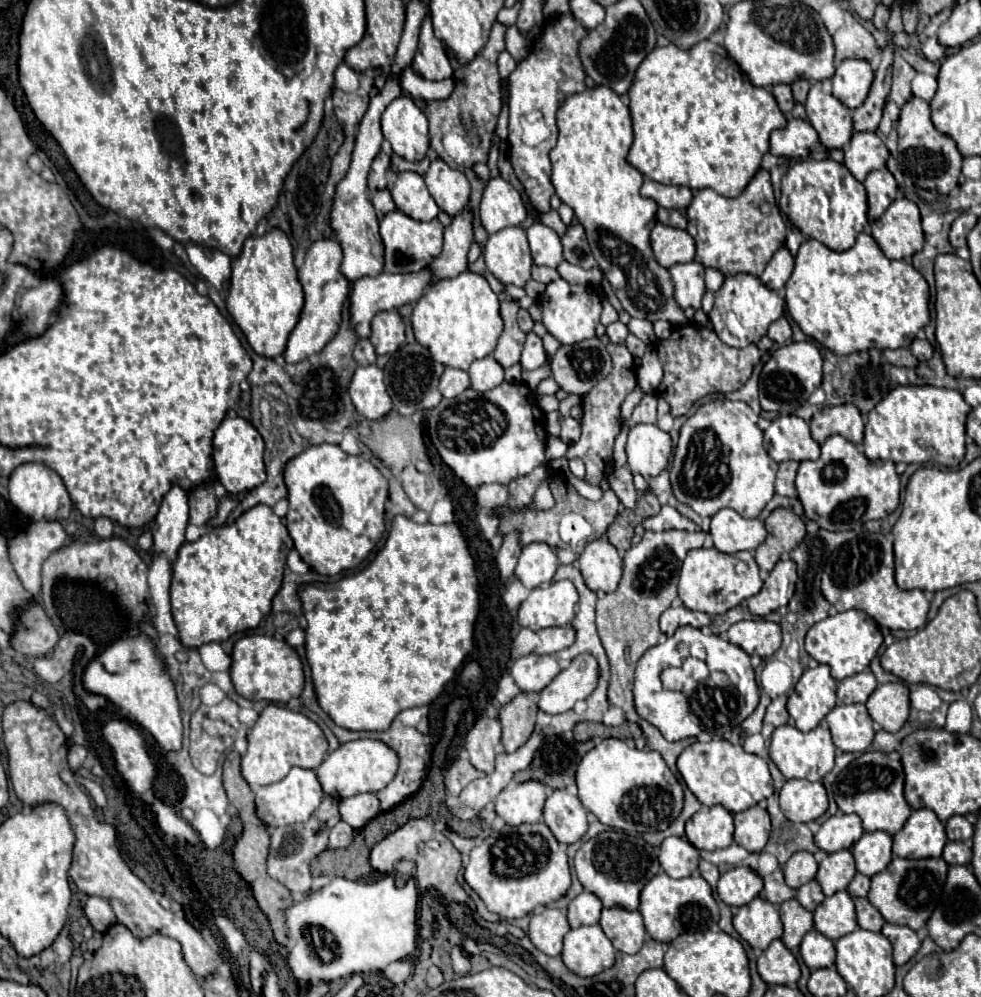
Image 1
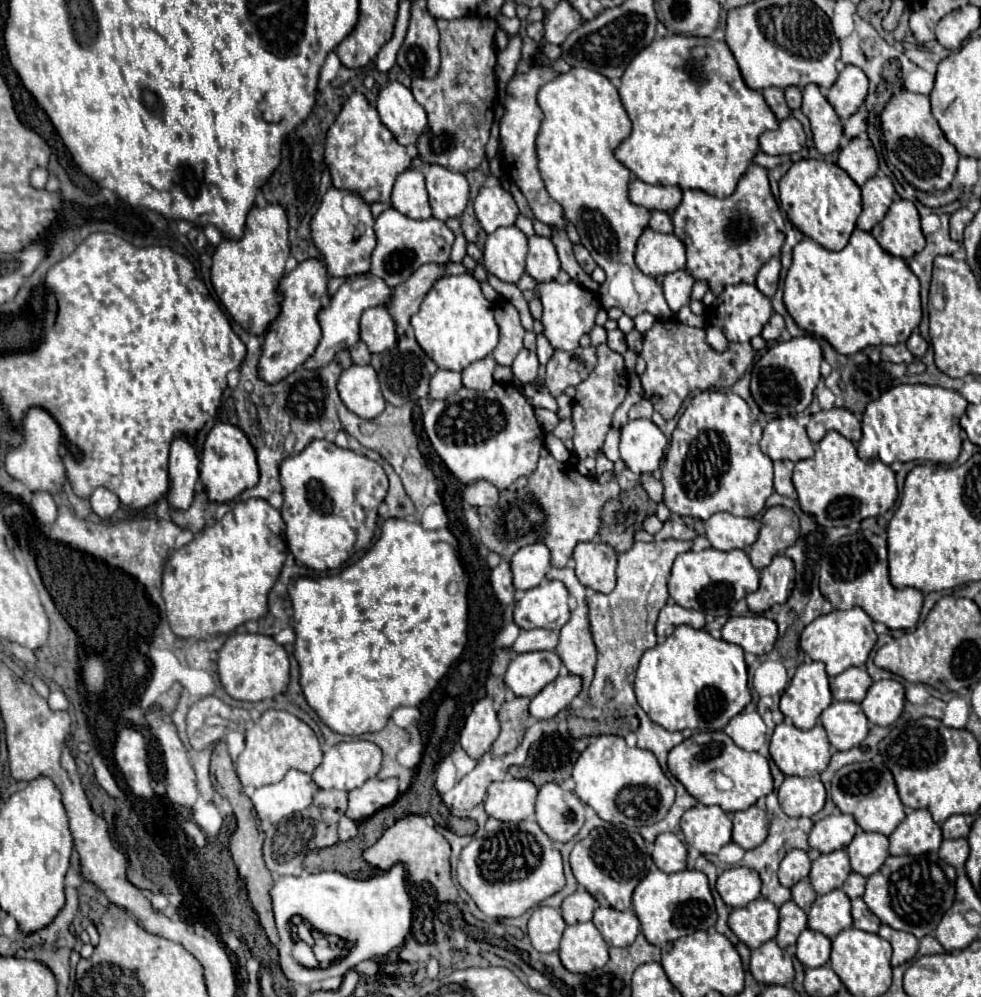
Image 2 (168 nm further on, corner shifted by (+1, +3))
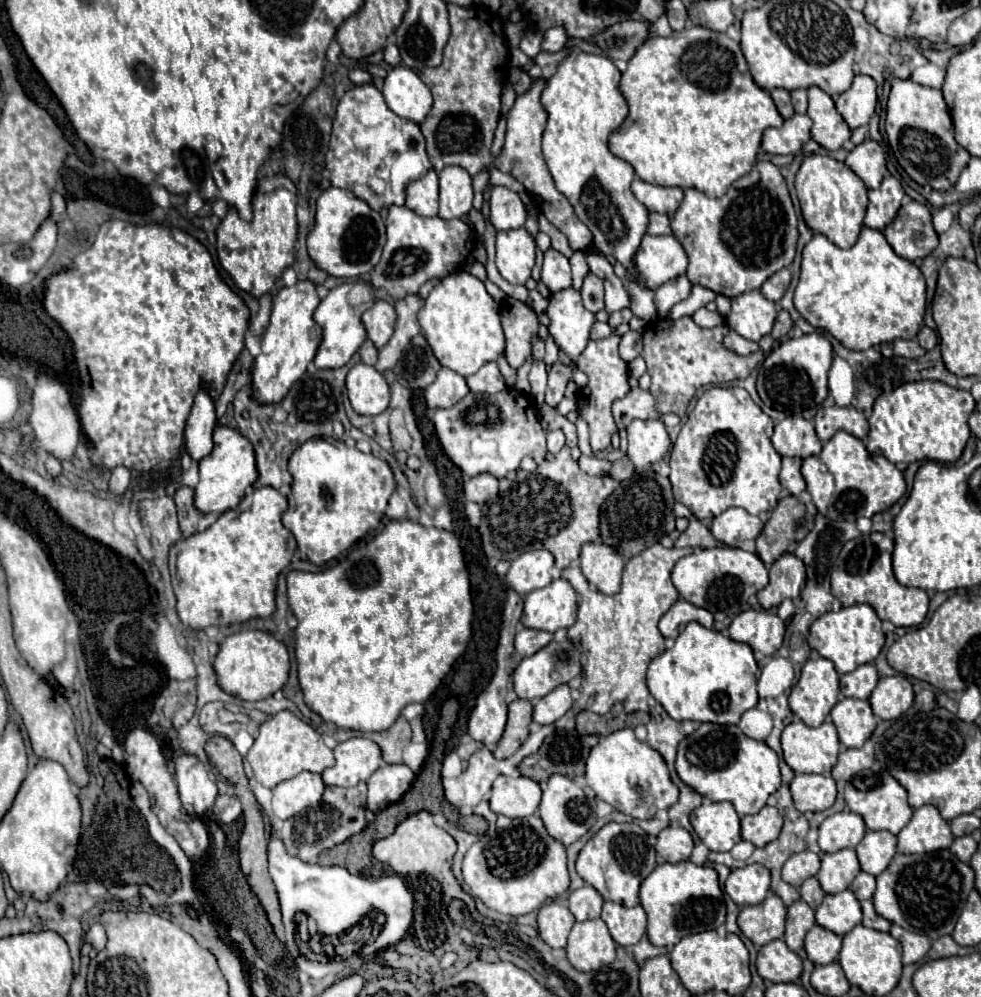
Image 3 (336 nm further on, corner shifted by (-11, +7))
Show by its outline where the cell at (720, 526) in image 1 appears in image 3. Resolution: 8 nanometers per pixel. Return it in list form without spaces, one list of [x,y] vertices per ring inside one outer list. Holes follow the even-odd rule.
[[[729,508],[719,514],[711,524],[711,534],[727,546],[737,546],[743,540],[755,540],[761,530],[761,518],[749,514],[743,508]]]

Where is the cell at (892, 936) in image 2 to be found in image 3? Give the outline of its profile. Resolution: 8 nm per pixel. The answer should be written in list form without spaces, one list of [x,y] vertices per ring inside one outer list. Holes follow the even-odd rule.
[[[891,926],[893,938],[897,938],[903,946],[903,964],[915,964],[923,960],[931,948],[931,940],[923,934],[913,934],[909,930],[903,930],[901,926]]]

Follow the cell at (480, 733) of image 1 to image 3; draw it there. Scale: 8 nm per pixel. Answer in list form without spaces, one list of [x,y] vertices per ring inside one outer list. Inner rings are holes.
[[[509,590],[509,596],[505,600],[505,610],[503,610],[503,618],[501,618],[501,632],[499,632],[499,644],[497,644],[497,668],[495,668],[495,674],[491,678],[491,682],[487,684],[487,688],[477,696],[477,704],[469,716],[469,724],[467,724],[467,730],[471,734],[473,740],[485,744],[487,748],[493,748],[503,730],[505,730],[505,722],[507,722],[507,702],[503,698],[503,688],[507,686],[507,680],[509,680],[509,674],[515,670],[517,662],[511,658],[513,656],[513,636],[515,636],[515,626],[519,622],[523,614],[523,596],[519,596],[515,590]]]

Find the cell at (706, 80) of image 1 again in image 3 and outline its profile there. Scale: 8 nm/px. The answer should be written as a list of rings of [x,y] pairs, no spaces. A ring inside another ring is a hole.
[[[693,26],[693,28],[685,28],[681,32],[673,32],[671,36],[667,38],[649,38],[649,42],[645,42],[645,46],[641,46],[641,50],[637,50],[637,54],[633,54],[633,58],[629,58],[627,62],[627,70],[621,74],[621,82],[619,82],[619,90],[629,106],[629,114],[625,118],[625,122],[609,136],[609,150],[629,162],[635,170],[635,174],[643,180],[643,182],[649,182],[649,184],[657,184],[657,186],[677,186],[677,188],[695,188],[711,198],[719,198],[727,192],[727,188],[741,176],[745,176],[753,162],[755,162],[755,156],[757,156],[757,150],[761,146],[761,134],[765,128],[769,126],[781,126],[783,124],[783,118],[781,114],[777,114],[777,108],[773,106],[773,100],[769,98],[769,92],[765,92],[763,88],[759,88],[751,74],[749,74],[749,68],[747,68],[747,62],[745,62],[745,56],[741,52],[741,46],[731,40],[727,34],[721,34],[721,32],[713,32],[709,28],[703,28],[703,26]]]

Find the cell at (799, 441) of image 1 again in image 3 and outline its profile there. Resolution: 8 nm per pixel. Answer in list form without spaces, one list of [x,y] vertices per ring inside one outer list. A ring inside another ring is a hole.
[[[785,418],[775,424],[775,432],[771,436],[773,448],[781,456],[797,456],[807,458],[821,452],[821,442],[815,434],[815,428],[805,418]]]

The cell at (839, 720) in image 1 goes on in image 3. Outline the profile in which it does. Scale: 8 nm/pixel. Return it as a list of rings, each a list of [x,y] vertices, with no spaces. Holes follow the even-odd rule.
[[[843,698],[831,710],[839,742],[847,748],[861,748],[875,730],[875,716],[867,700]]]

